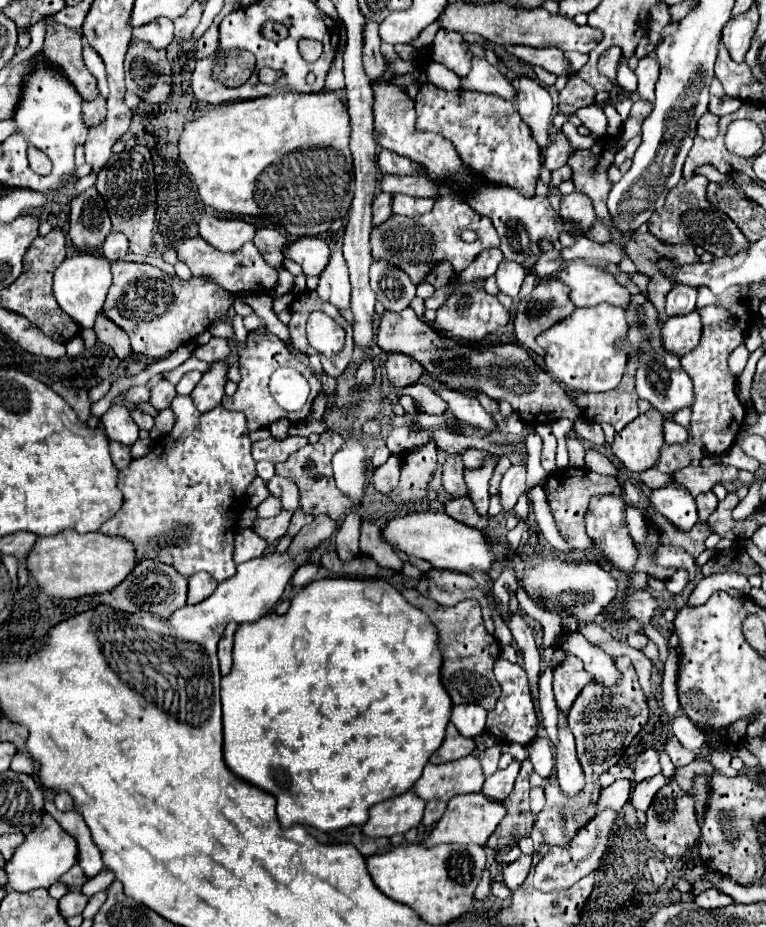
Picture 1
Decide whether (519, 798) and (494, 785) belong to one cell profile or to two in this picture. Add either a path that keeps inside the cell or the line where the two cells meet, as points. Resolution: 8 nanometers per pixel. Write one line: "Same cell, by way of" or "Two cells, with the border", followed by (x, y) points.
Two cells, with the border (503, 803), (503, 800), (505, 800), (505, 798), (509, 796), (509, 794), (514, 790), (514, 785), (520, 772), (520, 763)

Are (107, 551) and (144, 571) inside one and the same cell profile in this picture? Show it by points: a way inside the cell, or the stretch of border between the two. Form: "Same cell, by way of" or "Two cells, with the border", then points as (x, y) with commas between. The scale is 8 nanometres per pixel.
Two cells, with the border (80, 600), (82, 597), (113, 590), (113, 588), (117, 587), (117, 584), (123, 582), (133, 571), (136, 563)

